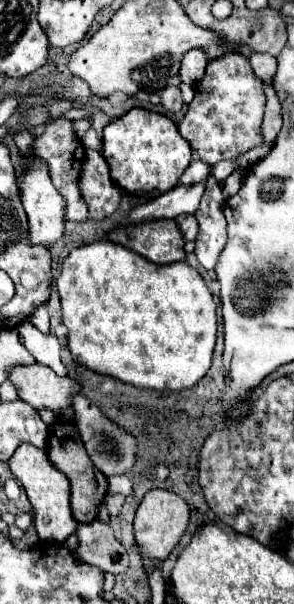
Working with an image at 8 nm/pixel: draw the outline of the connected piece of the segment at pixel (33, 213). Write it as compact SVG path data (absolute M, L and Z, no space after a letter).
M31 164L29 170L25 172L25 182L21 182L19 188L21 188L23 208L25 208L27 218L29 218L29 240L35 246L47 246L49 248L51 244L55 244L63 236L65 200L59 196L59 192L51 184L51 178L49 178L45 164Z

